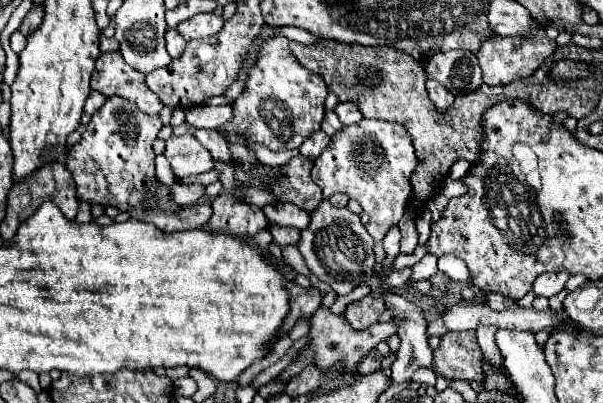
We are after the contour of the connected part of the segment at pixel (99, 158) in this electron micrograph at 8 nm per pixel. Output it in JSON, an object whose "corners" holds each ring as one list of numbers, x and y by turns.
{"corners":[[109,96,107,102,91,116,79,144,67,152,65,164,73,172,77,196,91,204,117,206,121,212,129,212,133,218,151,222,163,232,201,228,211,216,211,204,205,202,195,204,189,210,181,210,171,202,169,188,155,180,153,140,161,126,161,118,157,114,143,114,135,102]]}

